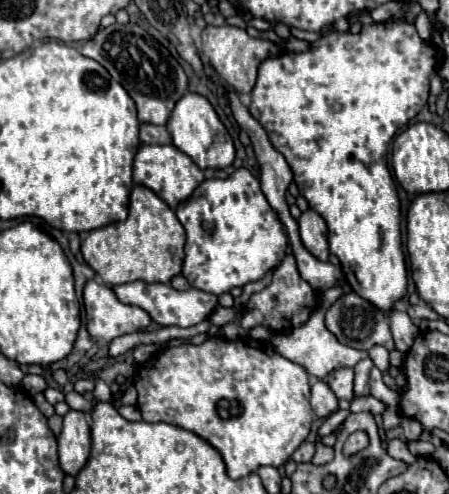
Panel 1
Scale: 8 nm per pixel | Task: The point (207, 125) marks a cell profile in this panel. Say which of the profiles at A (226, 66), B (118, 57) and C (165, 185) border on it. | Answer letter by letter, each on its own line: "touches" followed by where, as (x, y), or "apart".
A: apart
B: touches (173, 107)
C: touches (188, 157)

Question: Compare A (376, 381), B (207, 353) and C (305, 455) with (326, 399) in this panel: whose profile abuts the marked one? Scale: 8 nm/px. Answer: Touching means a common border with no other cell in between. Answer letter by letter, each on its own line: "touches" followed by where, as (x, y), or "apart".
A: apart
B: touches (309, 399)
C: apart

